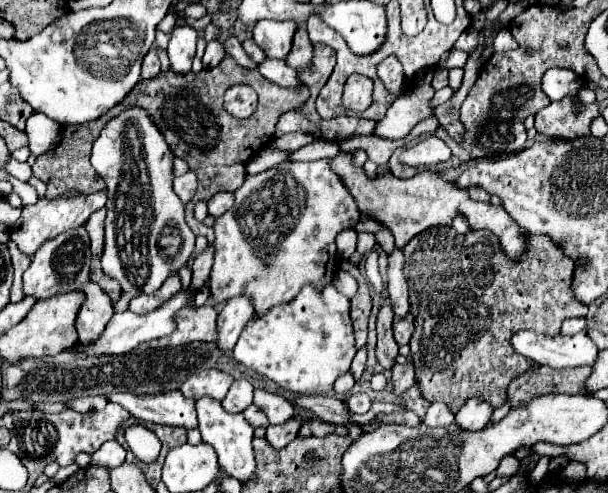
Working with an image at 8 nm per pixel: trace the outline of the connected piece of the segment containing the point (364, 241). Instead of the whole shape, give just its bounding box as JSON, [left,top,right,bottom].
[357,232,375,254]

